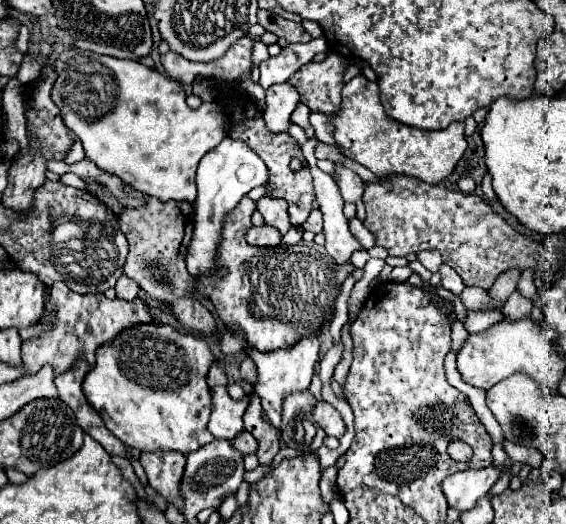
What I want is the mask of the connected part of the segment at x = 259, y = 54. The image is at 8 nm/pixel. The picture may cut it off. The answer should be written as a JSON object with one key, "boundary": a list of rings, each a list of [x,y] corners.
{"boundary":[[[255,40],[253,44],[253,54],[251,54],[251,64],[257,66],[261,60],[269,58],[269,52],[267,52],[267,46],[261,42],[261,40]]]}

